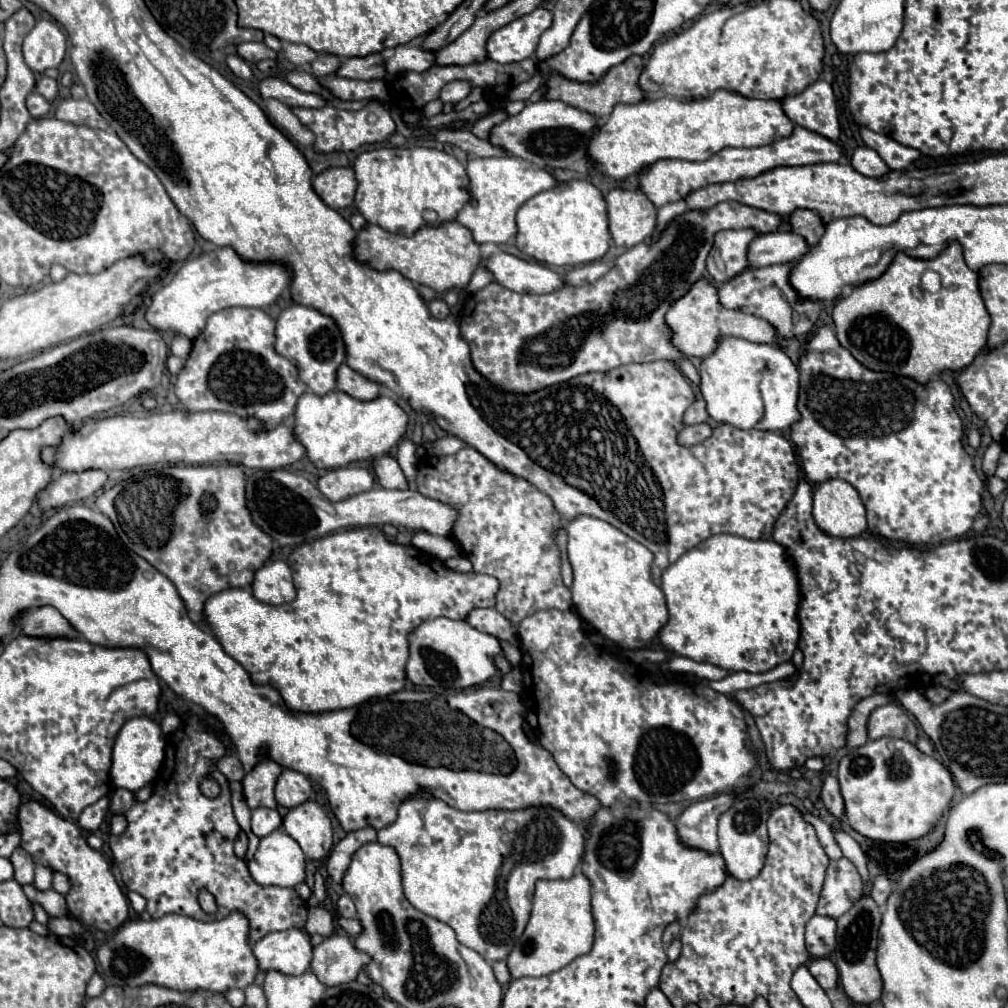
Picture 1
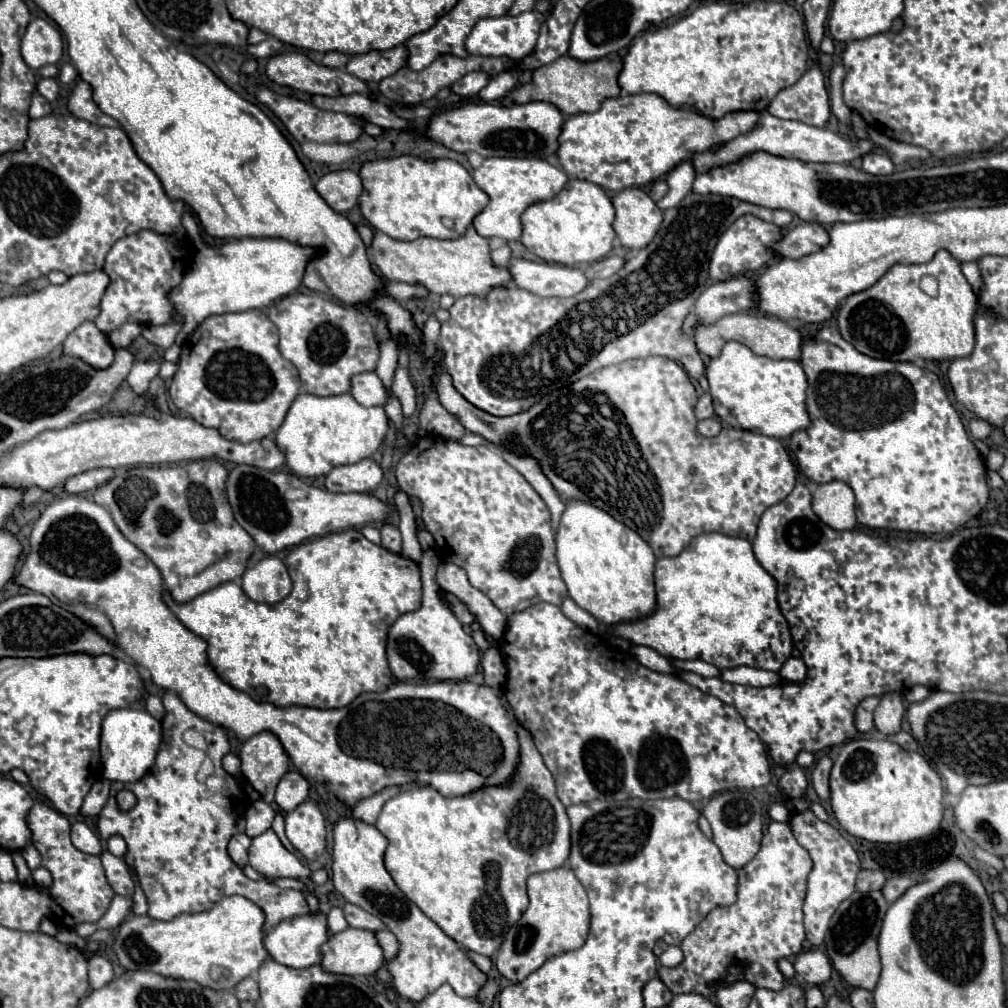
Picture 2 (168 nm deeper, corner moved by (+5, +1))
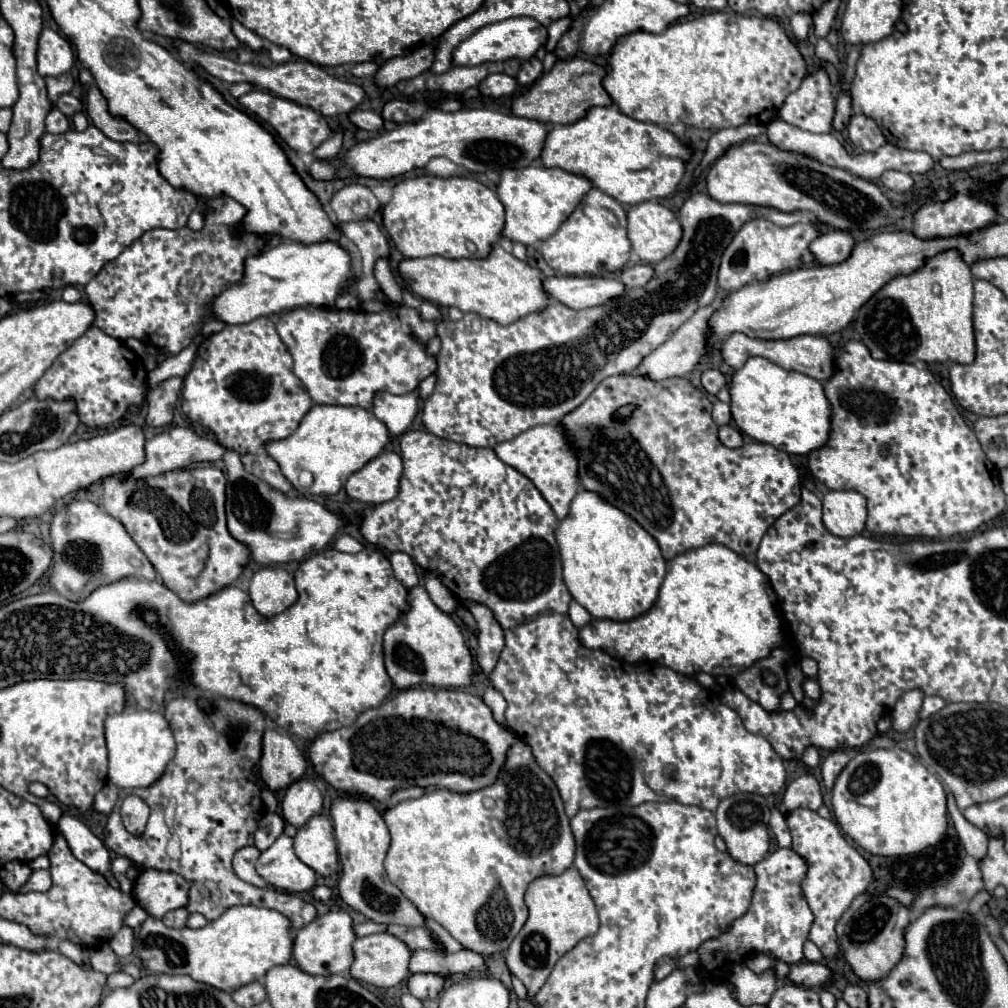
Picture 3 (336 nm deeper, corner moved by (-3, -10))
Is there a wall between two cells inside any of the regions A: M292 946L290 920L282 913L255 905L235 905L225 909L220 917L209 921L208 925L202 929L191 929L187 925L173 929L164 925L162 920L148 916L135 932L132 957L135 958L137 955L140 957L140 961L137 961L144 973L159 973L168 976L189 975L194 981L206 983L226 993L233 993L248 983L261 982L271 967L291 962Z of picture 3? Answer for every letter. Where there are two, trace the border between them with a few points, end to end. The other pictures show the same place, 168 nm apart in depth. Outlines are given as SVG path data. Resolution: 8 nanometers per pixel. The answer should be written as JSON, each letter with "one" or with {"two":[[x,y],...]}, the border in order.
{"A":"one"}

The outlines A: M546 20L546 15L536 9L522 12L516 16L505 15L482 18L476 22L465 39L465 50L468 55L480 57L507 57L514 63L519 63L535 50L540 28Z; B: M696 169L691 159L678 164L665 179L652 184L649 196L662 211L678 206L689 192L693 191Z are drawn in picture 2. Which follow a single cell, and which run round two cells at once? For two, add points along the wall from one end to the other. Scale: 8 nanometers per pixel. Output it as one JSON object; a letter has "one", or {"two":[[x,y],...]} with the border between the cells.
{"A":"one","B":{"two":[[665,179],[668,190],[657,203]]}}

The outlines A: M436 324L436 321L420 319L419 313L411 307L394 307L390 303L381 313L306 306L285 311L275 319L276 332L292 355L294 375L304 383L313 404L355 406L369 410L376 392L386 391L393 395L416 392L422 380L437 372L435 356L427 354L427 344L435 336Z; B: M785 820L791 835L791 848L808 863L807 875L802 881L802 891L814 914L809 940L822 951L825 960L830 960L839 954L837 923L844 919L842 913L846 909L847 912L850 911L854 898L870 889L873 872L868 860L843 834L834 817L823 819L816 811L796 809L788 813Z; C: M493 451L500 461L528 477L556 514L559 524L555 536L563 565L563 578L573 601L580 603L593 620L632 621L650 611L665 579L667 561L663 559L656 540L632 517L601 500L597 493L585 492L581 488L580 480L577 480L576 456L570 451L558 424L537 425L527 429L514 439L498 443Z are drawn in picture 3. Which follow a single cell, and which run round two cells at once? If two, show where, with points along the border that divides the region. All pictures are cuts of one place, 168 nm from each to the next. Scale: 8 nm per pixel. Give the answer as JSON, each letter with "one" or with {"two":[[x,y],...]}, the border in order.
{"A":"one","B":"one","C":{"two":[[581,488],[572,498],[567,514],[559,522]]}}

